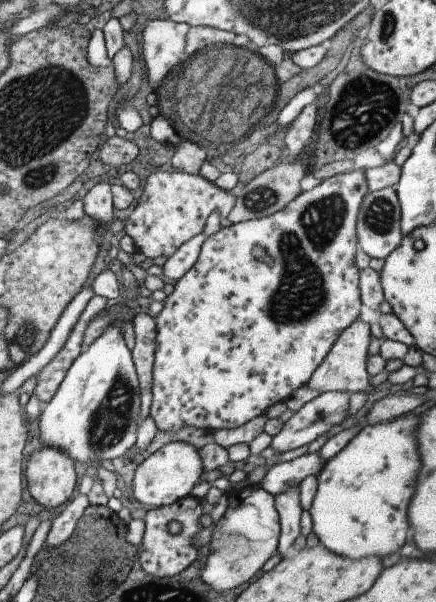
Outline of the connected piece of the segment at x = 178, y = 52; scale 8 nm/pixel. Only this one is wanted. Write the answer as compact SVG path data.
M172 19L152 20L142 32L142 56L144 72L147 72L149 88L156 89L164 77L185 56L189 24Z

